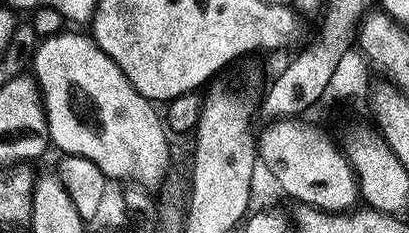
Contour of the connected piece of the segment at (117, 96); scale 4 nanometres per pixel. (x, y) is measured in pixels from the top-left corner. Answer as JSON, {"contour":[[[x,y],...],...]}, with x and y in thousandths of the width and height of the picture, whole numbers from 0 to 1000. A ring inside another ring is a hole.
{"contour":[[[152,133],[139,150],[98,172],[88,227],[81,236],[76,275],[76,313],[90,352],[93,386],[100,395],[103,429],[110,451],[112,511],[117,519],[120,588],[127,627],[137,627],[152,661],[210,674],[213,687],[232,695],[247,738],[269,773],[296,768],[293,777],[313,777],[318,785],[347,785],[352,803],[384,811],[384,798],[403,768],[403,747],[413,734],[413,597],[406,532],[399,524],[399,494],[391,472],[381,476],[377,429],[350,416],[350,399],[340,399],[340,382],[330,382],[318,348],[311,343],[298,300],[281,279],[281,262],[271,262],[267,245],[247,210],[242,210],[225,155],[215,146],[198,150],[193,142],[166,142]]]}

